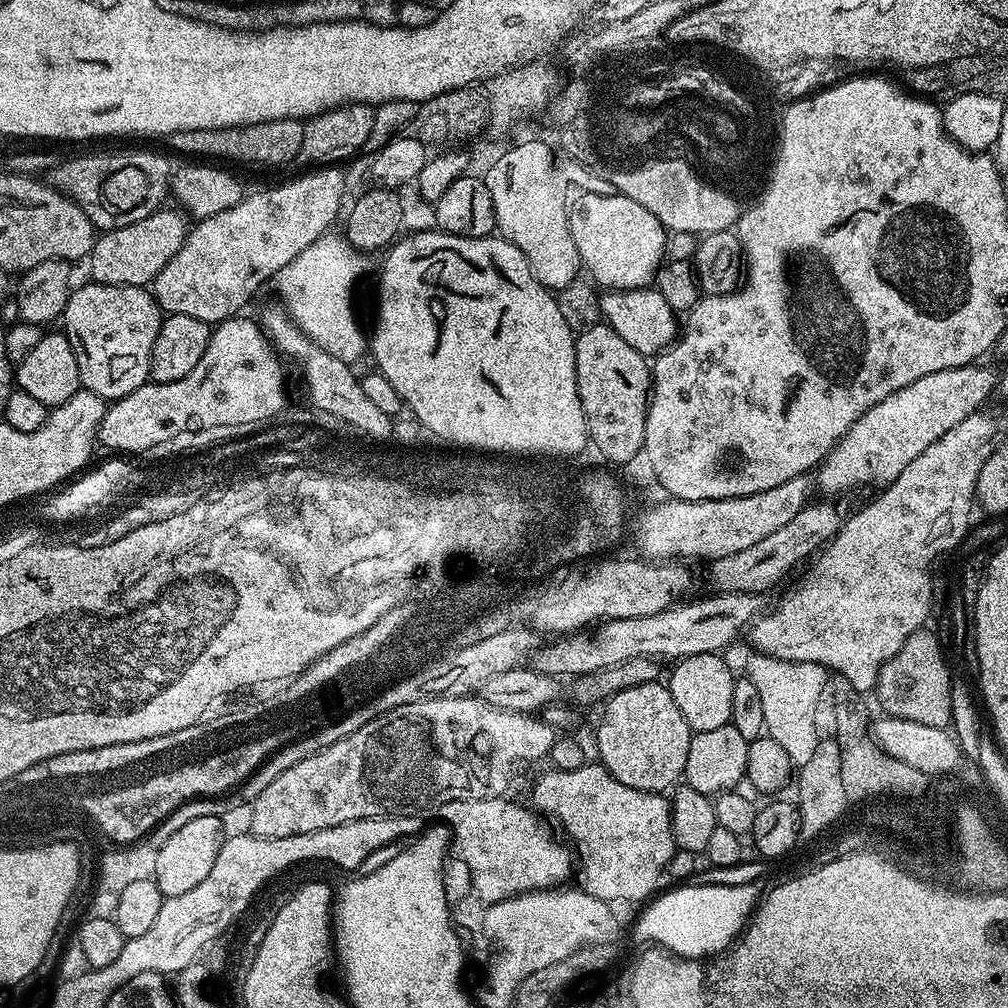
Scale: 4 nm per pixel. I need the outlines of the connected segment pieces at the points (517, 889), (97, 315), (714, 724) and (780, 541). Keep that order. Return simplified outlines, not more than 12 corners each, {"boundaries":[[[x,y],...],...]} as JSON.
{"boundaries":[[[455,800],[476,888],[497,904],[573,879],[573,853],[531,807]],[[147,287],[69,291],[81,385],[115,402],[149,383],[162,309]],[[711,652],[666,680],[693,733],[730,723],[734,673]],[[809,502],[786,526],[711,561],[719,592],[768,594],[846,519]]]}

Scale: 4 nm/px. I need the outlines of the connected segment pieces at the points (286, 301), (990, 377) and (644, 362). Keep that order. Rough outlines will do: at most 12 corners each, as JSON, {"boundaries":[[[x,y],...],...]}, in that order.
{"boundaries":[[[319,236],[274,277],[279,303],[313,342],[366,352],[352,291],[365,253]],[[984,362],[870,406],[820,461],[819,491],[887,488],[997,388]],[[601,322],[576,338],[591,447],[644,450],[649,361]]]}

